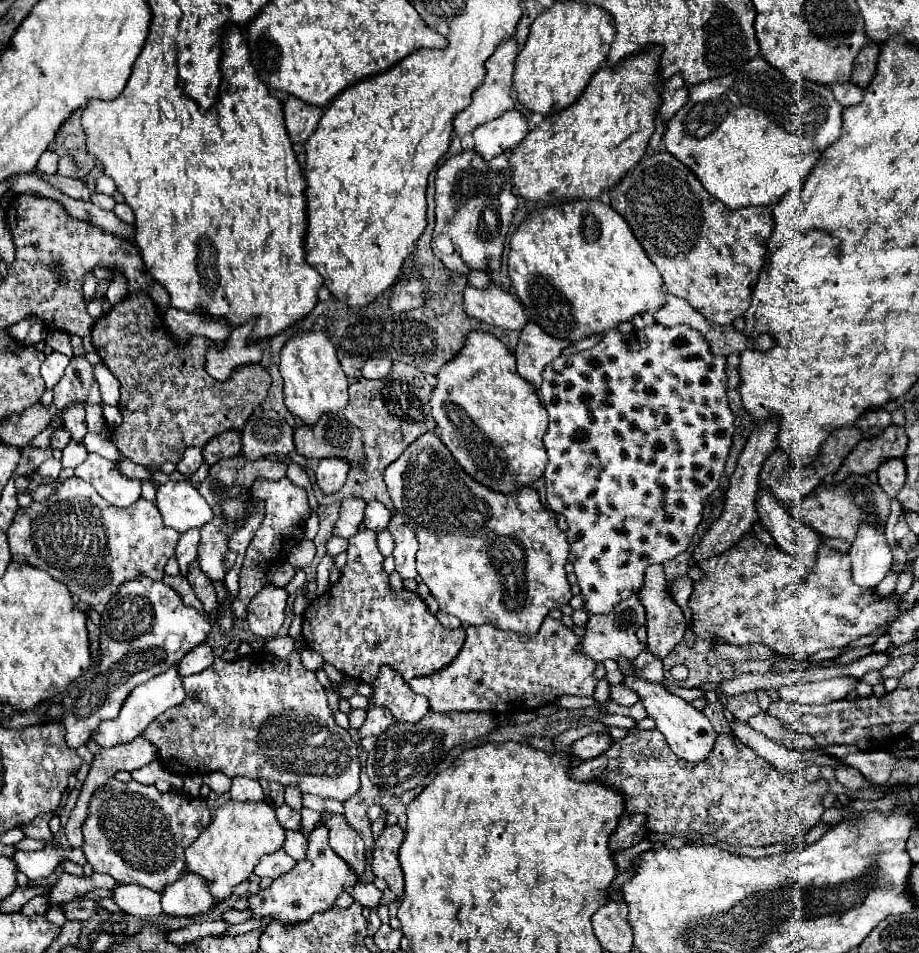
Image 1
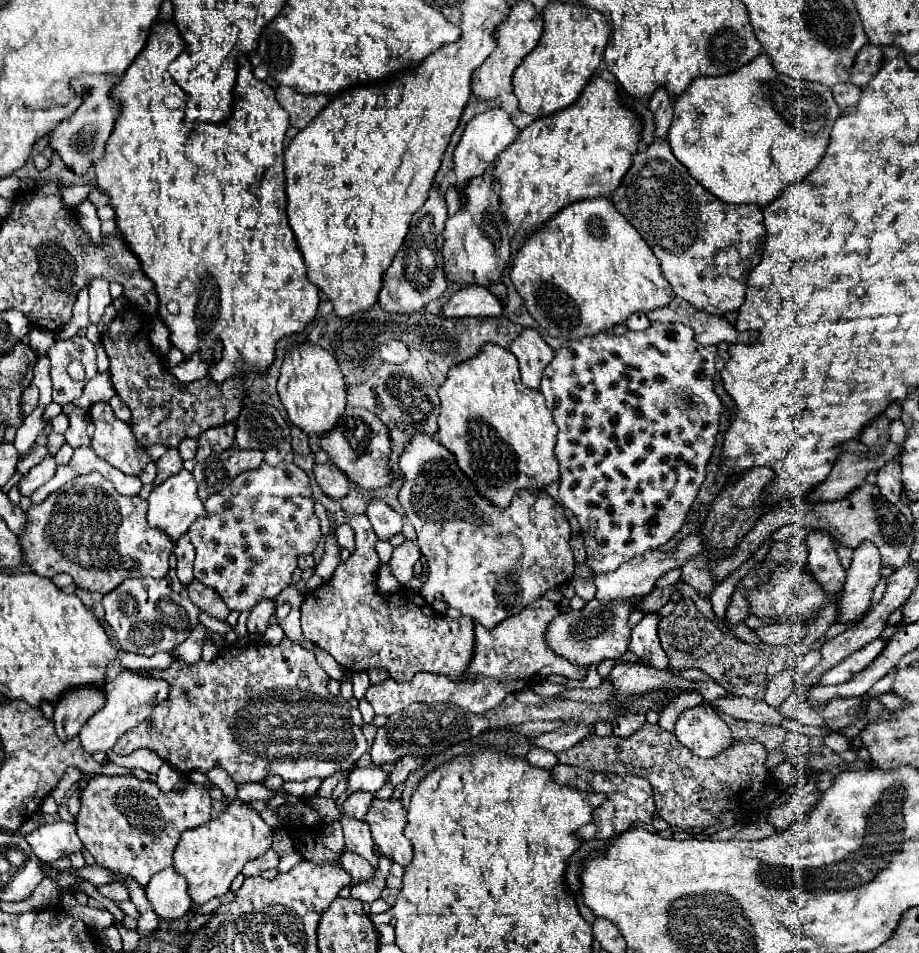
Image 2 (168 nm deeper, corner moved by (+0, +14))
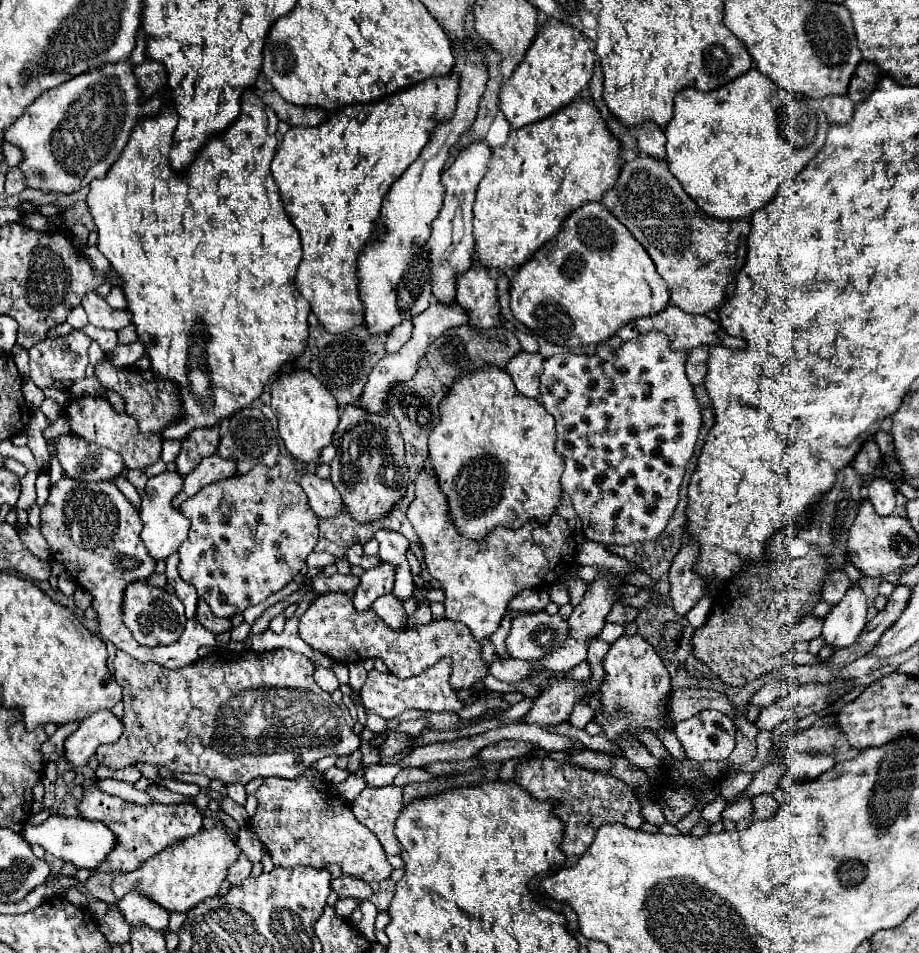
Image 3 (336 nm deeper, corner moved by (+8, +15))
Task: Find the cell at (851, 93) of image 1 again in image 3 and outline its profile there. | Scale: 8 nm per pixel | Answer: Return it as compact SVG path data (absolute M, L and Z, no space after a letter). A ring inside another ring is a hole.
M830 94L826 98L822 98L822 108L828 116L830 122L836 122L836 124L846 124L850 122L852 118L852 112L854 112L854 102L850 100L850 96L846 94Z

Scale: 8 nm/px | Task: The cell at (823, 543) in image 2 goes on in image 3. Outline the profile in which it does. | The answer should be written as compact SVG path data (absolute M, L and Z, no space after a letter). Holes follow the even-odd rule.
M828 570L824 584L822 584L822 592L820 592L820 600L828 602L828 604L838 604L846 592L846 588L850 586L850 580L844 572L838 570Z

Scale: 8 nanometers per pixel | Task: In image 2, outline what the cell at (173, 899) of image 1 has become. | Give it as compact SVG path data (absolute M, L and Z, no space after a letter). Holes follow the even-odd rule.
M170 867L150 879L146 885L146 897L160 919L174 921L184 917L192 907L186 887L186 881Z

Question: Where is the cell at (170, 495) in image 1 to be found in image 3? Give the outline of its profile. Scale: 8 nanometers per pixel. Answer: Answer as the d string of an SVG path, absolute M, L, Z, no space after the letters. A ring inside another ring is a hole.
M162 472L158 476L148 478L146 494L144 494L142 504L140 504L140 518L142 518L142 524L144 524L140 538L144 540L152 558L156 558L156 560L162 560L162 558L166 560L170 554L174 554L178 550L178 546L188 536L190 520L178 508L172 506L172 500L174 500L174 496L180 494L182 486L184 486L184 478L178 472Z

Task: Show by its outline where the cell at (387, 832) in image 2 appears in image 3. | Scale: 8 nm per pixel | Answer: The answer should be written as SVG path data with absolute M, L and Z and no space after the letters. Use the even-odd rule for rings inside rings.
M386 786L364 788L350 804L350 810L366 828L378 836L388 856L400 856L402 848L394 836L394 828L402 806L402 790L396 786Z

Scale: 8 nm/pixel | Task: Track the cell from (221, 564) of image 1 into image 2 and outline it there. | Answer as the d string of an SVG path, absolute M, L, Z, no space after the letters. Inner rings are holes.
M284 461L276 467L262 463L254 471L240 473L226 489L214 493L204 503L206 517L194 521L188 537L196 549L194 577L214 589L230 611L246 611L264 599L274 599L292 583L292 573L298 569L298 557L316 551L322 541L320 521L314 515L314 497L308 475L294 463Z

